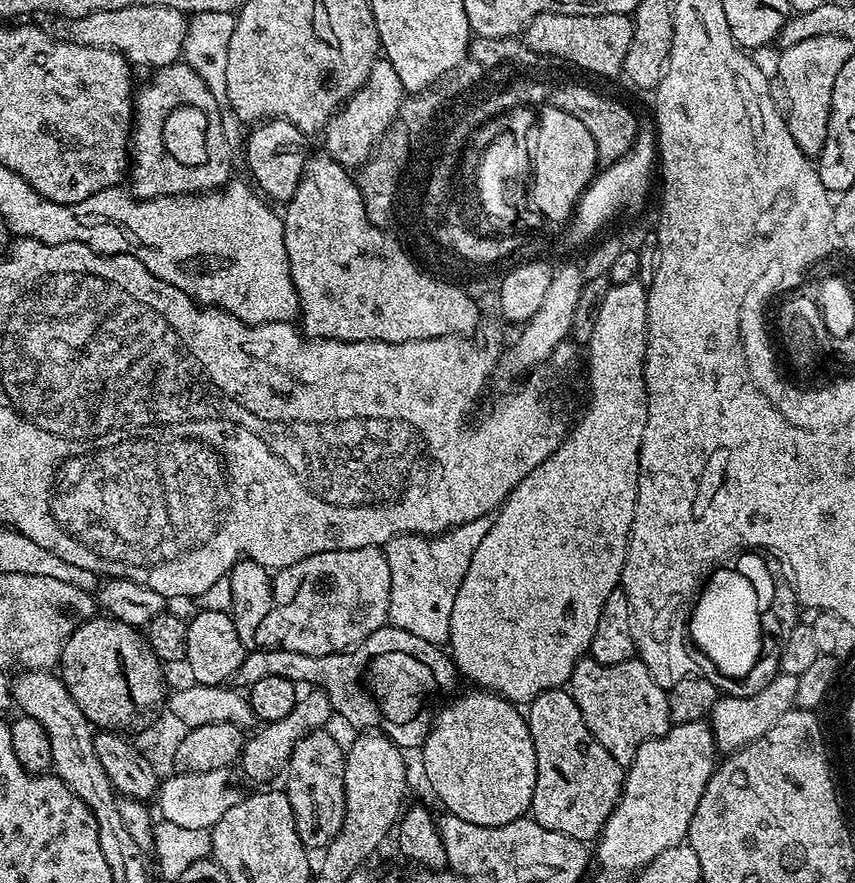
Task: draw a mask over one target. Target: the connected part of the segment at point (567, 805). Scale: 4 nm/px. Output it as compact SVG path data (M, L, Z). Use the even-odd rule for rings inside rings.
M551 688L538 694L527 705L526 719L536 759L531 819L575 840L595 841L624 791L625 765L614 762L590 734L571 691Z

